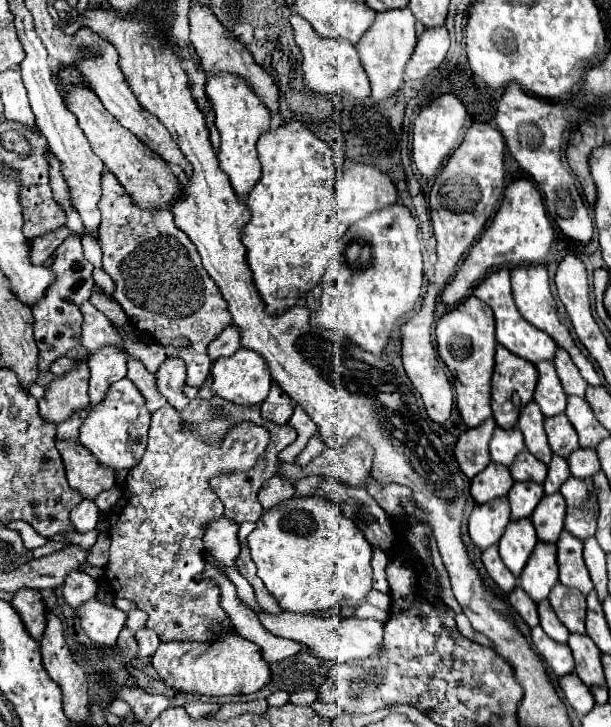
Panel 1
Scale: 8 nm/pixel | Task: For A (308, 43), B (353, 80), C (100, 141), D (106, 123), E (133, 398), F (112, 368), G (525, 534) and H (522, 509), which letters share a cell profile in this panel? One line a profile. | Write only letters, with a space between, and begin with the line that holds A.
A B
C D
E
F
G
H

